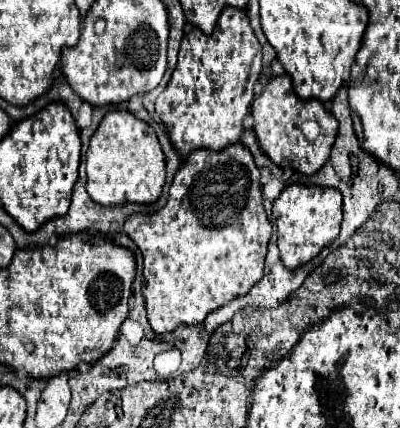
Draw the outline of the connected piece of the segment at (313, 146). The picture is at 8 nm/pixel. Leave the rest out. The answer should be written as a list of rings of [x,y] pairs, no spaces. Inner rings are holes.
[[[289,75],[273,77],[263,87],[263,93],[259,97],[255,97],[251,103],[251,115],[255,119],[253,131],[257,135],[257,141],[259,141],[261,149],[265,151],[265,155],[275,165],[279,165],[279,167],[291,165],[295,171],[299,171],[303,175],[315,175],[323,167],[323,163],[329,159],[331,147],[337,137],[339,123],[325,109],[325,105],[319,99],[297,99]],[[309,119],[317,121],[319,129],[321,129],[313,141],[309,141],[301,131],[301,125]]]

